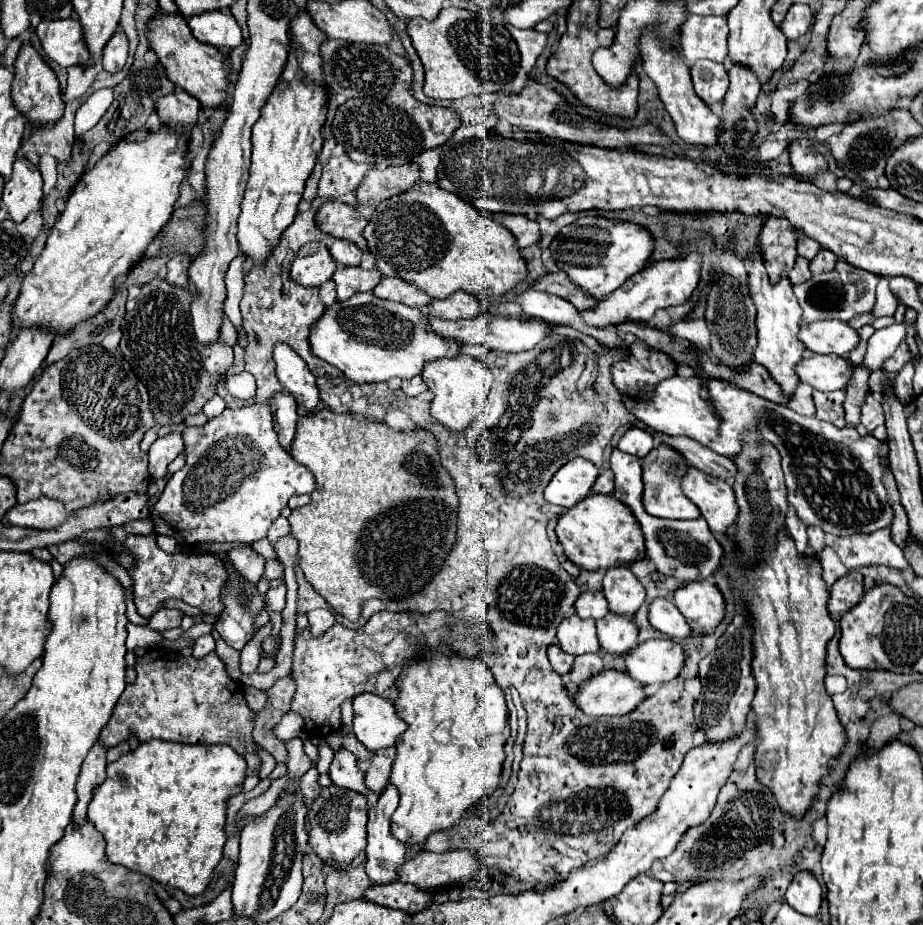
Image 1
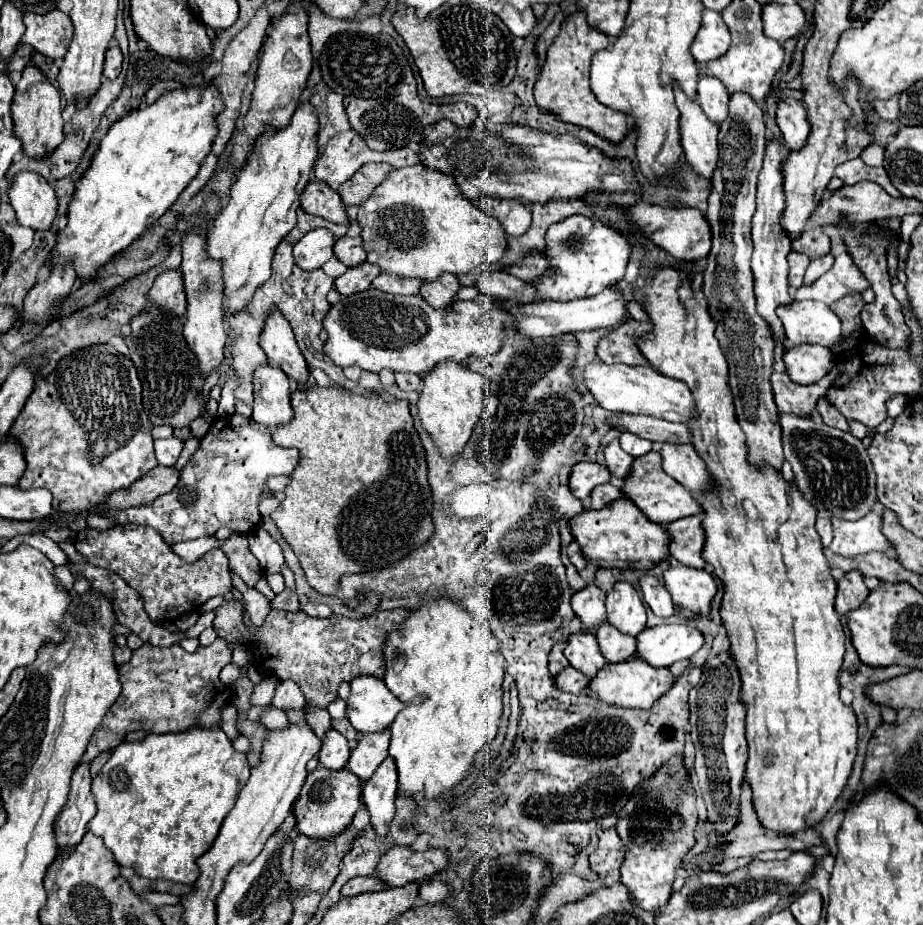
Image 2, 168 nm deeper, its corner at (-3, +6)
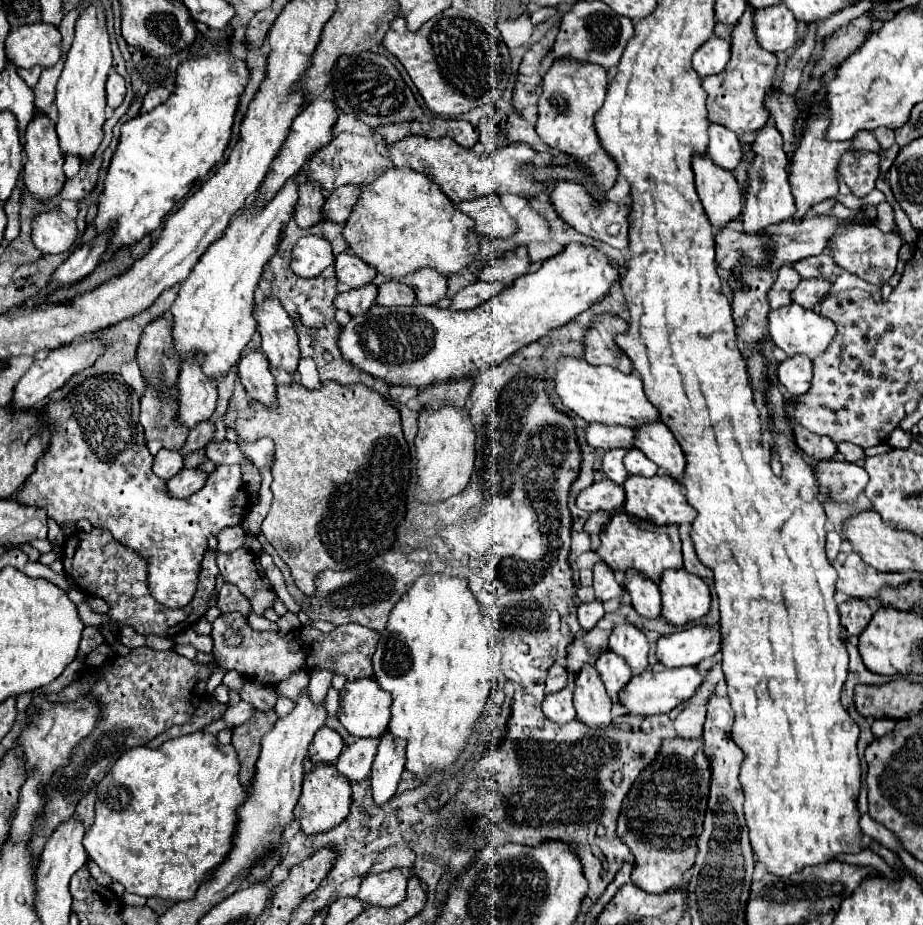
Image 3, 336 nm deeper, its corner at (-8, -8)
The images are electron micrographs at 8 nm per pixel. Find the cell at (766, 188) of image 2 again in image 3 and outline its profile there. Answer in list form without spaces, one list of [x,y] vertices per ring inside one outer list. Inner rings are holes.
[[[765,125],[757,139],[753,141],[753,151],[757,153],[753,167],[749,171],[749,185],[745,193],[745,213],[743,213],[743,231],[761,239],[767,239],[765,229],[775,223],[791,221],[797,207],[793,203],[791,187],[789,187],[789,175],[787,175],[787,153],[783,151],[783,139],[781,133],[775,127]]]

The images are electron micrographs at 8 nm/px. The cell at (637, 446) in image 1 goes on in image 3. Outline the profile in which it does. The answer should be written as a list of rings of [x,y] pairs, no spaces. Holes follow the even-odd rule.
[[[631,449],[627,451],[625,459],[625,469],[629,471],[629,475],[643,475],[643,477],[653,477],[657,473],[657,465],[645,457],[643,451],[637,451],[637,449]]]

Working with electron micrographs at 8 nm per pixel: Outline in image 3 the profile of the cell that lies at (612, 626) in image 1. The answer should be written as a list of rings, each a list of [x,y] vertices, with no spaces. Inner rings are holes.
[[[605,651],[597,663],[595,663],[605,687],[607,687],[607,693],[609,697],[613,699],[613,703],[619,703],[617,701],[617,695],[621,691],[621,687],[625,683],[629,683],[629,679],[633,677],[631,671],[629,671],[629,665],[625,663],[625,659],[621,659],[619,655],[613,655],[613,651]]]

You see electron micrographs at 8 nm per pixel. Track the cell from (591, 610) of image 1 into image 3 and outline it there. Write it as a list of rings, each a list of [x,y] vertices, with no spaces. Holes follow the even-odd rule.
[[[599,599],[579,605],[579,623],[585,631],[591,631],[603,615],[605,615],[605,611],[603,611],[603,603]]]

